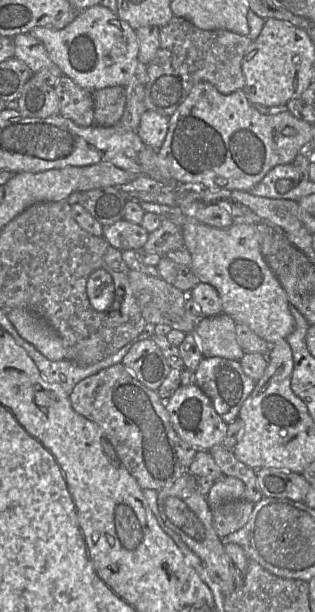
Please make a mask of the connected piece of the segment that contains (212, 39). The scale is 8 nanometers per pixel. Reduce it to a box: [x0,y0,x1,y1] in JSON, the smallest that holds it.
[144,16,252,117]

